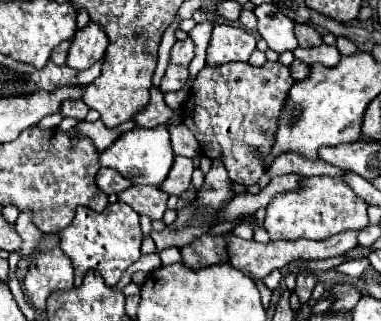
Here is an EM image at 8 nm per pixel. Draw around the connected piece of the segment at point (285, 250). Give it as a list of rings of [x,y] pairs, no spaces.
[[[232,232],[226,234],[228,238],[228,256],[234,268],[238,268],[242,274],[250,276],[252,280],[262,280],[266,278],[270,272],[274,270],[282,270],[286,264],[296,262],[296,260],[322,260],[322,258],[332,258],[332,256],[344,256],[348,250],[356,248],[358,232],[344,232],[338,236],[332,236],[330,240],[322,240],[322,242],[312,242],[312,240],[276,240],[276,242],[268,242],[268,244],[260,244],[254,240],[242,240],[236,238]]]

